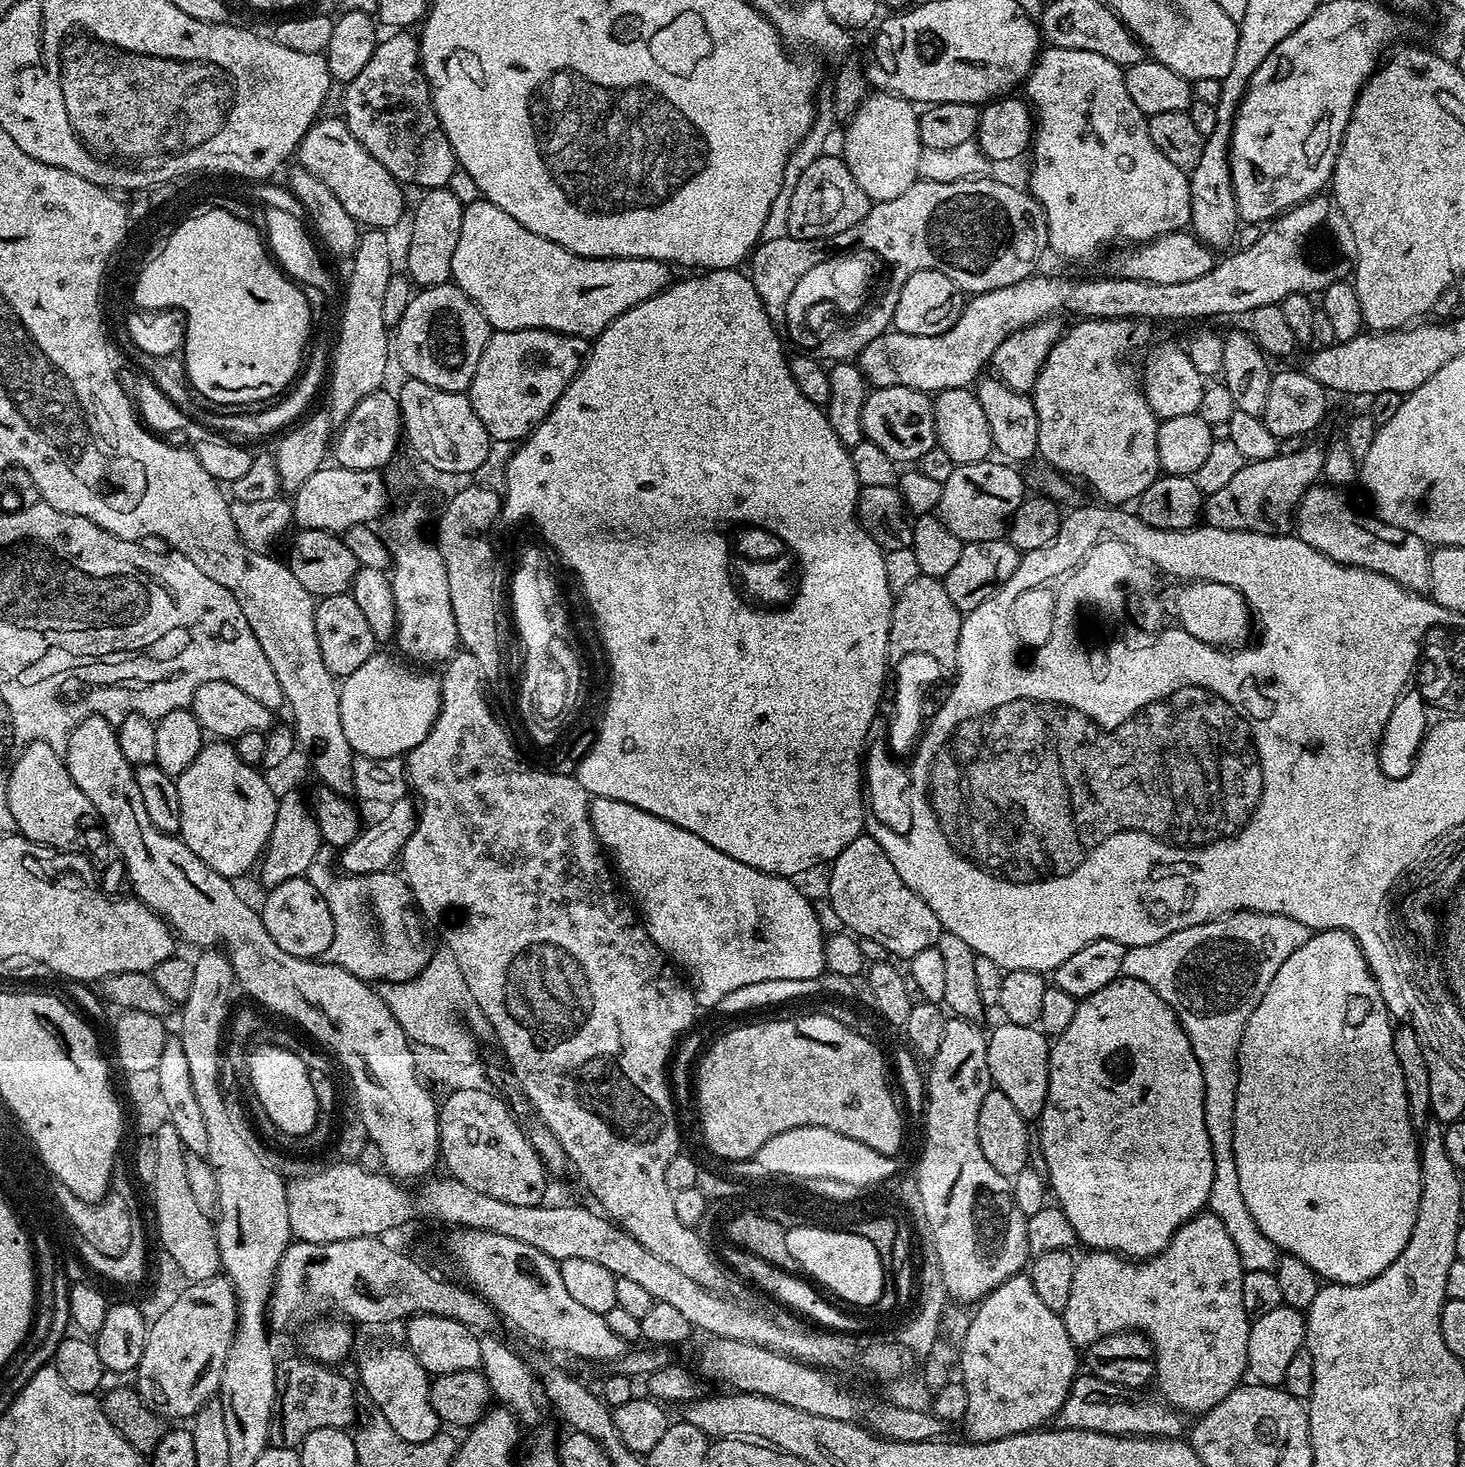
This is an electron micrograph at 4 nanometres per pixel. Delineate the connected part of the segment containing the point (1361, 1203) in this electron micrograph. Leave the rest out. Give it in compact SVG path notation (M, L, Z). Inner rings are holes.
M1343 928L1313 931L1311 938L1303 946L1298 946L1298 950L1294 950L1286 962L1282 962L1270 986L1266 986L1262 1002L1254 1006L1254 1014L1250 1014L1246 1022L1238 1049L1234 1166L1238 1170L1238 1187L1242 1190L1242 1198L1254 1222L1258 1222L1258 1230L1262 1230L1262 1234L1274 1242L1277 1250L1302 1258L1302 1262L1306 1262L1306 1266L1310 1266L1317 1276L1334 1284L1370 1282L1378 1278L1378 1274L1382 1274L1382 1270L1386 1270L1386 1266L1390 1266L1390 1262L1394 1262L1402 1250L1406 1250L1406 1242L1410 1242L1410 1234L1414 1230L1414 1218L1418 1218L1422 1190L1418 1136L1408 1117L1406 1086L1403 1085L1402 1069L1394 1052L1394 1024L1388 1021L1389 1005L1382 998L1380 987L1372 977L1372 969L1373 965L1364 957L1358 941Z

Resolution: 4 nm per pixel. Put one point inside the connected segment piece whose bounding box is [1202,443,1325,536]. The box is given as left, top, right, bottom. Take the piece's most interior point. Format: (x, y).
(1262, 497)

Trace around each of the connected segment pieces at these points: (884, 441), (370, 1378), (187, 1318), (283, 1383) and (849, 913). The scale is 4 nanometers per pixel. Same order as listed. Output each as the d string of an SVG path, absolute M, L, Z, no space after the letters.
M886 386L872 388L862 406L862 430L864 439L874 442L897 465L908 466L919 462L926 450L937 447L934 422L933 397L910 386Z
M403 1343L366 1345L360 1356L358 1384L363 1395L365 1392L372 1399L371 1407L390 1422L398 1438L406 1438L406 1442L430 1442L430 1438L441 1435L442 1425L430 1402L432 1380L422 1362Z
M221 1274L213 1280L189 1283L174 1306L149 1327L146 1350L142 1350L142 1362L136 1368L135 1389L142 1402L172 1422L184 1422L195 1416L200 1407L219 1393L222 1370L226 1366L226 1356L230 1354L235 1333L236 1291L228 1277Z
M307 1358L299 1359L300 1360L281 1359L276 1369L276 1401L274 1402L274 1410L272 1411L272 1421L270 1422L270 1434L268 1435L271 1447L273 1448L299 1449L300 1443L302 1443L303 1440L306 1438L306 1434L310 1434L314 1430L318 1430L319 1428L343 1428L345 1430L348 1430L351 1429L353 1425L357 1423L358 1420L358 1415L356 1416L356 1392L358 1396L357 1385L353 1383L353 1381L352 1385L351 1382L348 1381L342 1373L340 1373L340 1370L333 1370L331 1367L325 1366L323 1364L317 1364L316 1361L309 1360Z
M861 834L858 838L854 838L854 842L850 842L850 846L846 846L846 850L842 850L842 854L838 854L838 858L831 861L831 868L826 899L838 912L849 933L857 937L874 938L874 942L886 946L886 950L893 957L904 956L903 958L911 958L914 954L918 954L918 950L933 947L939 940L942 929L934 910L930 910L930 906L926 906L926 902L922 902L922 898L914 894L914 890L910 890L910 886L906 886L902 878L898 878L894 862L886 858L882 846L878 846L873 836Z

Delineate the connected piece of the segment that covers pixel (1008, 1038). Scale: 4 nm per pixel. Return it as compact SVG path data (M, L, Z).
M1000 1022L1000 1025L988 1036L986 1062L995 1091L1006 1094L1006 1099L1014 1105L1014 1110L1018 1110L1018 1114L1022 1114L1026 1122L1035 1121L1046 1106L1050 1078L1049 1051L1049 1037L1045 1036L1039 1027L1031 1024L1018 1026Z

